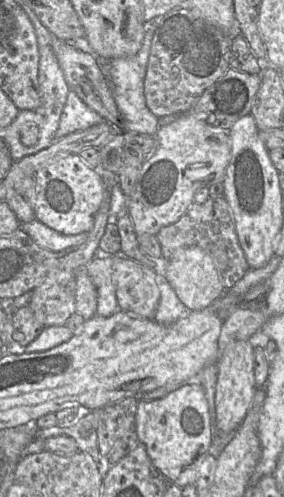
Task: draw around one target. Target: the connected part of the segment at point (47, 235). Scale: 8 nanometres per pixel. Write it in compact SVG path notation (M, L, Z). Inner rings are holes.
M37 219L22 224L21 229L26 232L39 247L53 252L61 252L84 243L89 233L83 232L77 235L65 235L51 229Z

